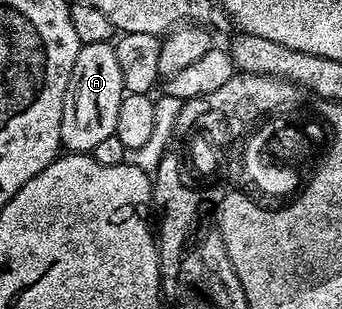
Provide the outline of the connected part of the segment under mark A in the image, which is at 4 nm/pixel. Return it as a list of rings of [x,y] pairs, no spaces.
[[[112,42],[81,45],[70,84],[64,93],[60,145],[68,152],[91,152],[94,144],[116,133],[118,108],[125,96],[122,70]]]

